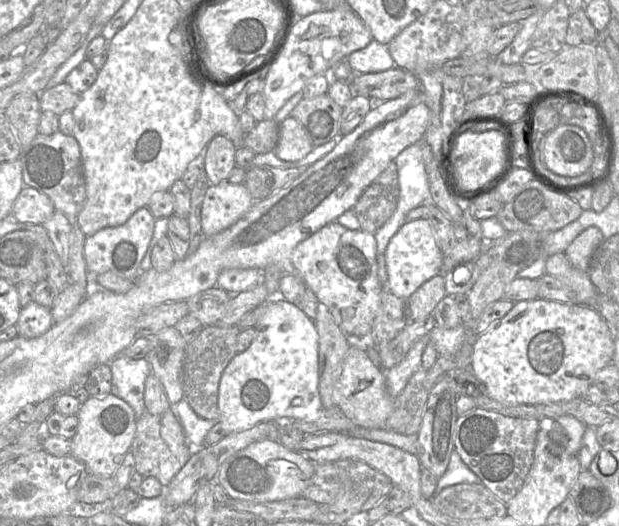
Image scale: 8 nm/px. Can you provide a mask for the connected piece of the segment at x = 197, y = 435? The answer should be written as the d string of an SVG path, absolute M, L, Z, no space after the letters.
M184 397L176 403L176 410L176 417L189 441L189 449L192 454L195 454L205 446L205 437L218 420L199 417Z

